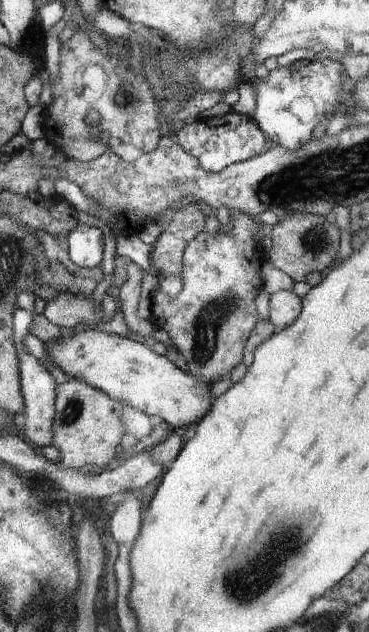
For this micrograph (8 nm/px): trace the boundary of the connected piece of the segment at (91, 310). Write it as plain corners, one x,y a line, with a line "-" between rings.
60,291
56,297
47,298
43,316
49,324
68,329
72,332
79,323
102,321
102,305
95,306
92,298
82,297
77,292
72,296
68,291

